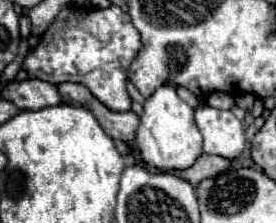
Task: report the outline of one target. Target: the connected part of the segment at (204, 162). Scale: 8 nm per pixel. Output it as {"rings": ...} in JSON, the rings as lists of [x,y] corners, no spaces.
{"rings":[[[201,155],[193,167],[185,169],[185,171],[173,171],[175,175],[187,179],[193,187],[197,187],[197,183],[201,179],[207,179],[207,177],[215,177],[217,173],[223,173],[229,169],[229,161],[223,159],[223,157],[217,157],[217,155]]]}

